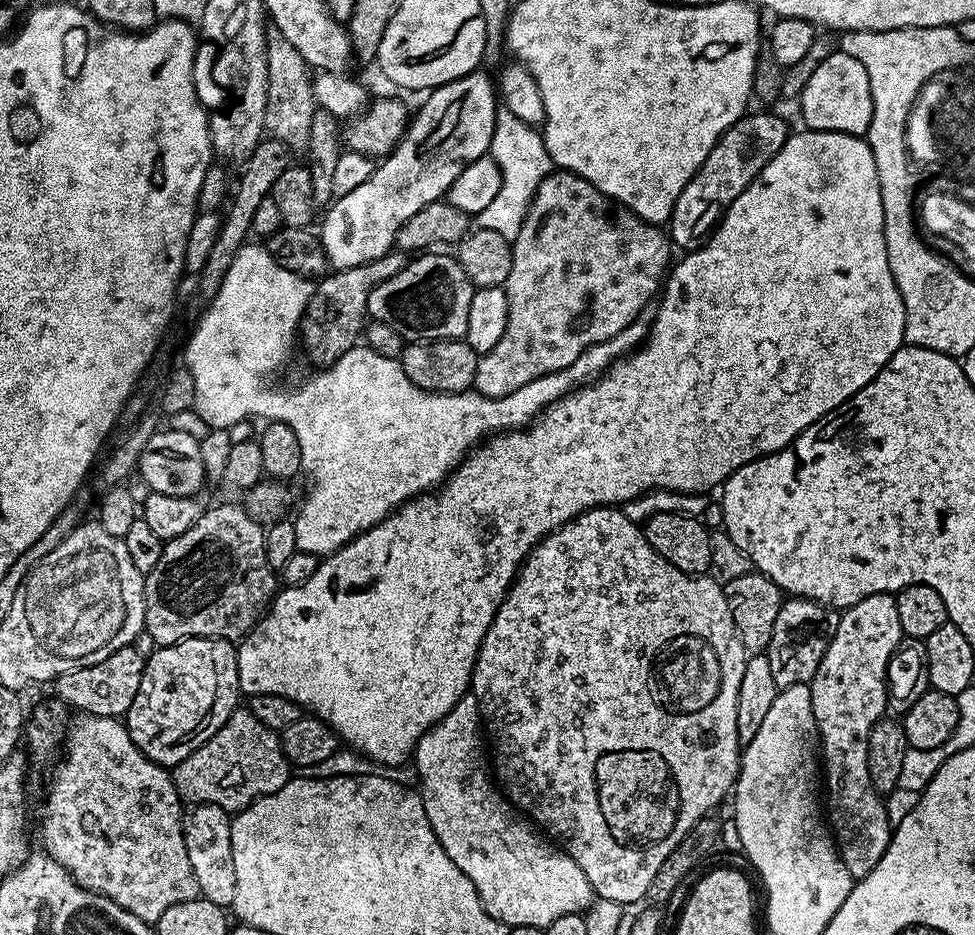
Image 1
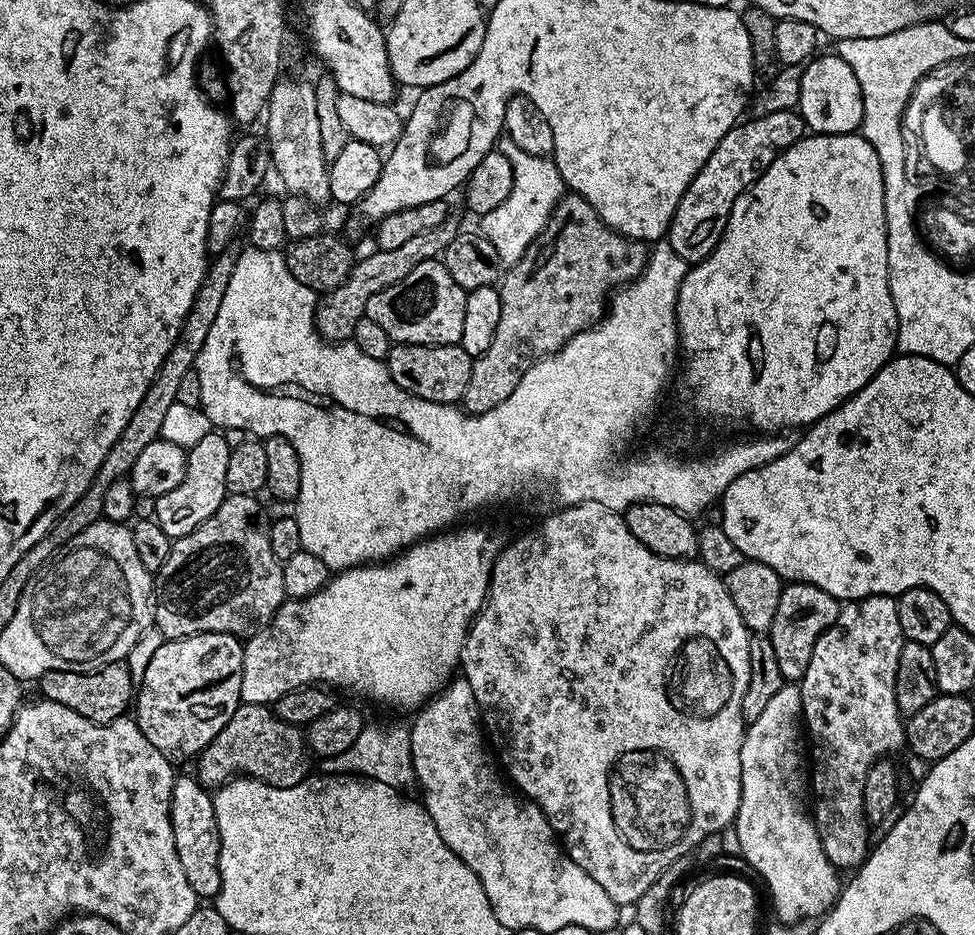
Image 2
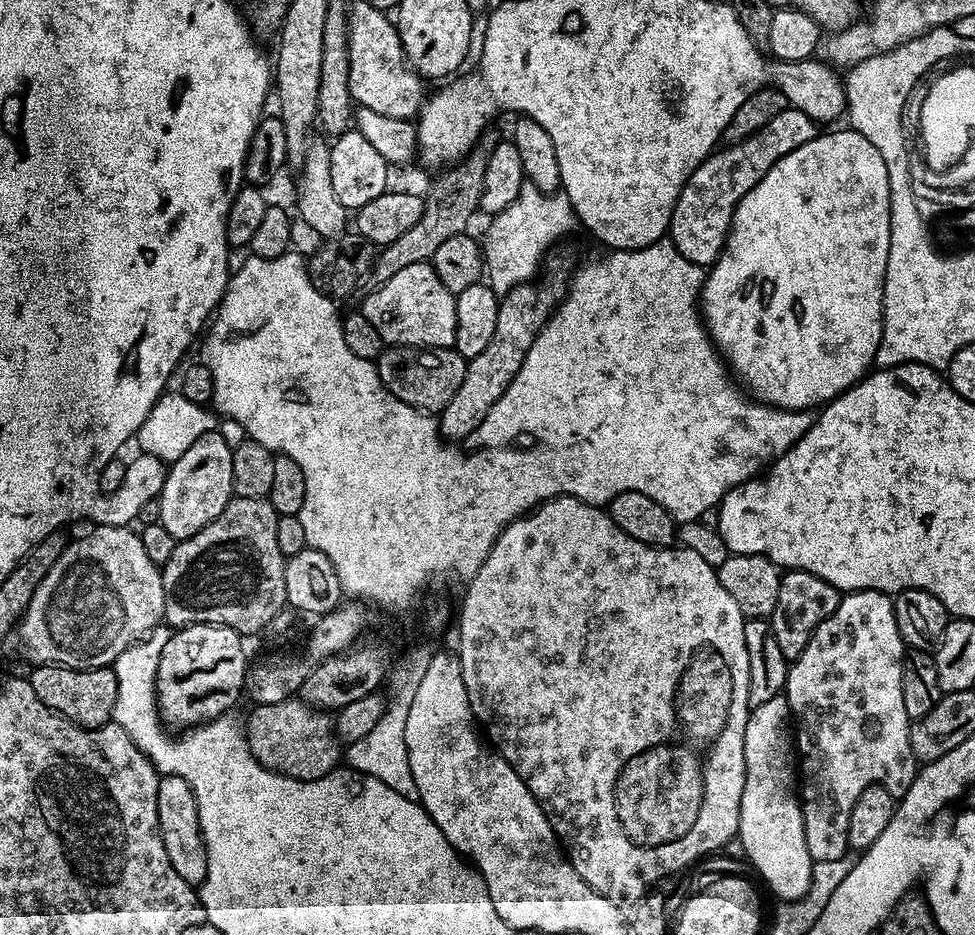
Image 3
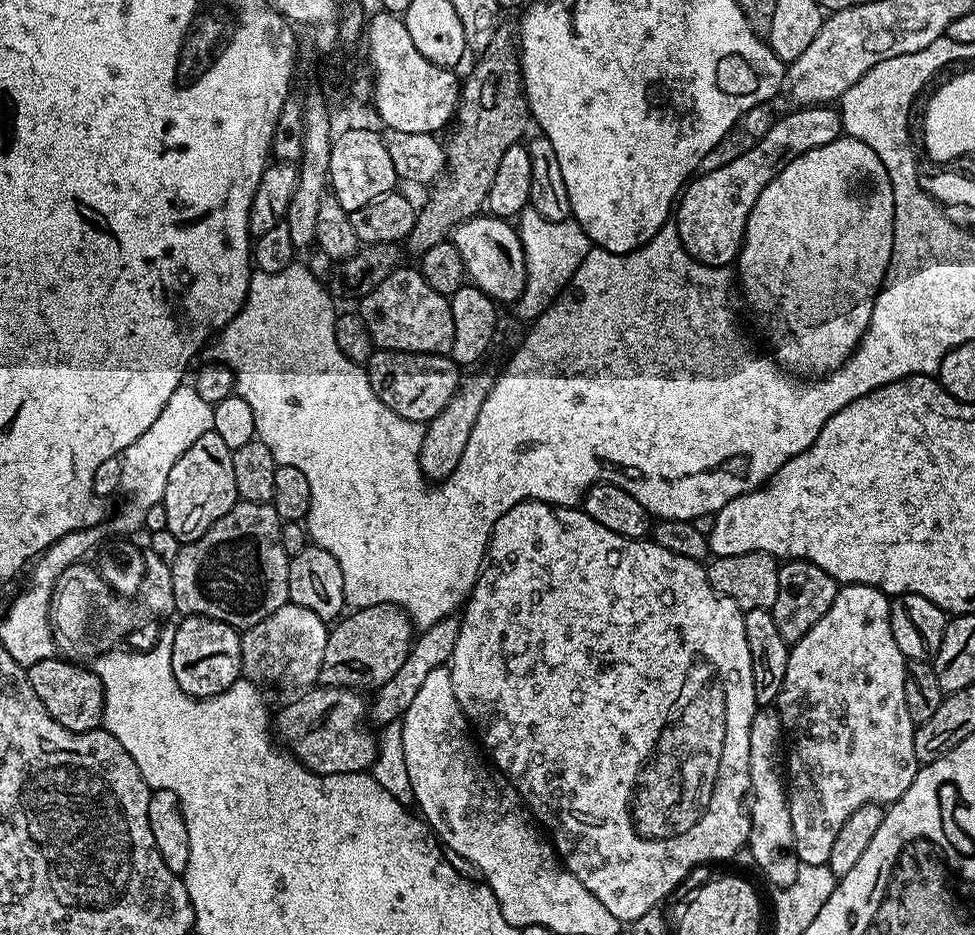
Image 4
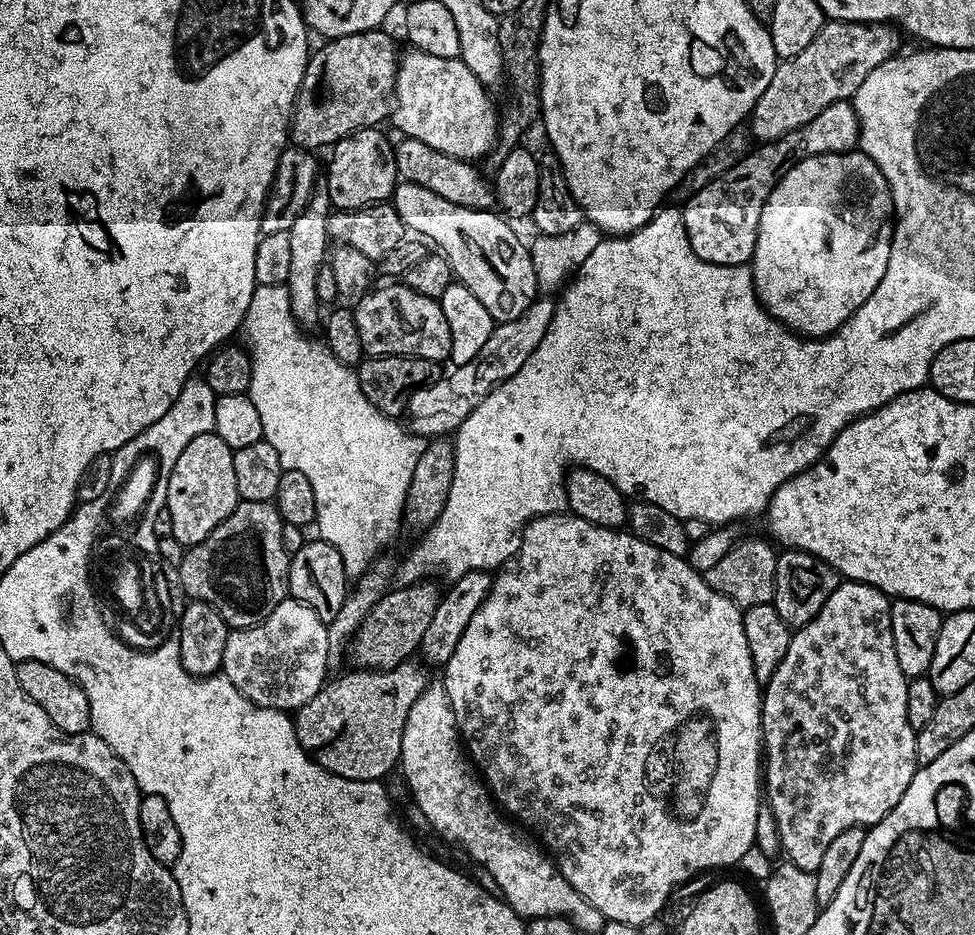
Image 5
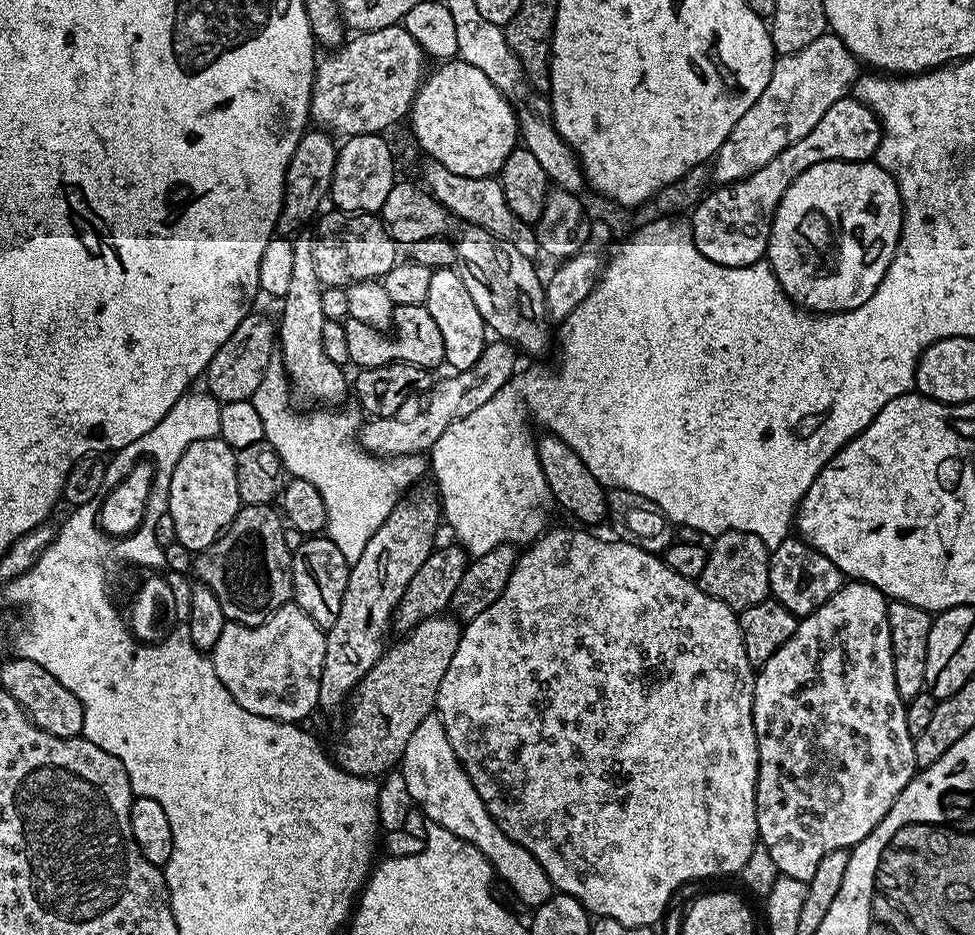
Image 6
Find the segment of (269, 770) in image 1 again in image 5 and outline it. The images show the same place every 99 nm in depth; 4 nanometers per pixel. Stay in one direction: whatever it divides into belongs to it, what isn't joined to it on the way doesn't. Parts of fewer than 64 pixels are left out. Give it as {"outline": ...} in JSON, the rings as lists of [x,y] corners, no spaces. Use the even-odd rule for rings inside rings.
{"outline":[[[411,659],[393,668],[351,670],[337,680],[329,679],[310,702],[295,709],[298,742],[330,774],[351,780],[383,781],[384,775],[400,763],[406,714],[430,683],[423,670]]]}

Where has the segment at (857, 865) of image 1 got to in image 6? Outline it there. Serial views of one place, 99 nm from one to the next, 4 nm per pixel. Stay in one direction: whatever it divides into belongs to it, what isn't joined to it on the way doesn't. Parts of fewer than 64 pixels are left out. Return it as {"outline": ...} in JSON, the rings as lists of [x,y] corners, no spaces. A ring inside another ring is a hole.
{"outline":[[[845,582],[832,597],[818,610],[814,610],[797,623],[792,637],[773,654],[770,662],[766,662],[755,673],[754,730],[758,746],[758,774],[756,775],[756,831],[759,843],[770,850],[770,858],[774,858],[777,873],[803,881],[814,878],[814,870],[818,870],[818,862],[830,854],[830,850],[853,849],[894,806],[898,794],[906,790],[906,786],[918,769],[914,762],[914,737],[906,730],[906,701],[898,694],[898,686],[894,682],[894,658],[890,642],[890,622],[888,621],[888,605],[883,592],[874,586],[859,582]]]}

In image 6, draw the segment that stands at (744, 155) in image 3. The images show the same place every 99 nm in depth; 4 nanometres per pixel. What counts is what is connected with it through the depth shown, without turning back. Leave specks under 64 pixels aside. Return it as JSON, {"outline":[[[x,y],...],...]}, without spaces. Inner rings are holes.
{"outline":[[[854,98],[834,102],[834,106],[830,106],[822,118],[818,118],[818,126],[814,126],[806,138],[798,138],[798,142],[786,146],[786,150],[770,158],[762,170],[750,174],[744,180],[713,187],[713,192],[709,191],[691,209],[692,237],[698,250],[710,258],[710,262],[731,268],[745,268],[761,263],[768,250],[770,226],[776,207],[782,194],[786,194],[790,182],[794,182],[798,174],[810,170],[810,166],[818,166],[818,162],[871,161],[880,145],[881,135],[880,120],[865,104]]]}

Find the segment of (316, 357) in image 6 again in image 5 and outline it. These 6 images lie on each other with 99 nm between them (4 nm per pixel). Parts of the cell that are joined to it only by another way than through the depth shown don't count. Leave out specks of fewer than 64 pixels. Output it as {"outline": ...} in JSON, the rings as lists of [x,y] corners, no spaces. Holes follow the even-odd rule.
{"outline":[[[317,183],[315,190],[312,191],[310,202],[306,202],[306,210],[298,214],[294,226],[290,226],[287,233],[290,238],[290,274],[286,287],[290,294],[290,310],[297,324],[304,330],[309,330],[308,328],[314,327],[315,324],[317,327],[322,320],[322,305],[314,285],[318,279],[318,270],[322,270],[322,266],[329,259],[328,218],[333,211],[327,183]]]}

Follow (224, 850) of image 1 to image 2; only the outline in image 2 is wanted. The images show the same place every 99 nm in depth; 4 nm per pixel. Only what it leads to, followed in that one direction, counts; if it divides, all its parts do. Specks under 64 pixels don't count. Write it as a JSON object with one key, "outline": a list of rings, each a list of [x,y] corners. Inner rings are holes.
{"outline":[[[177,775],[170,802],[170,826],[174,830],[174,850],[178,850],[178,862],[182,862],[182,871],[186,873],[186,882],[190,882],[190,890],[201,901],[211,901],[218,893],[222,884],[218,858],[220,857],[220,839],[218,838],[218,822],[214,818],[213,793],[205,788],[195,775]]]}

